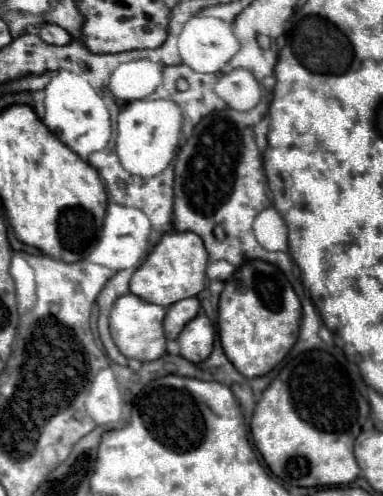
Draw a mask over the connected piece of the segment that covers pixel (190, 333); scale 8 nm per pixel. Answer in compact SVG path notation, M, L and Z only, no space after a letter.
M204 313L188 321L188 325L182 329L178 337L180 355L192 363L202 363L204 359L208 359L212 343L214 343L214 327Z

